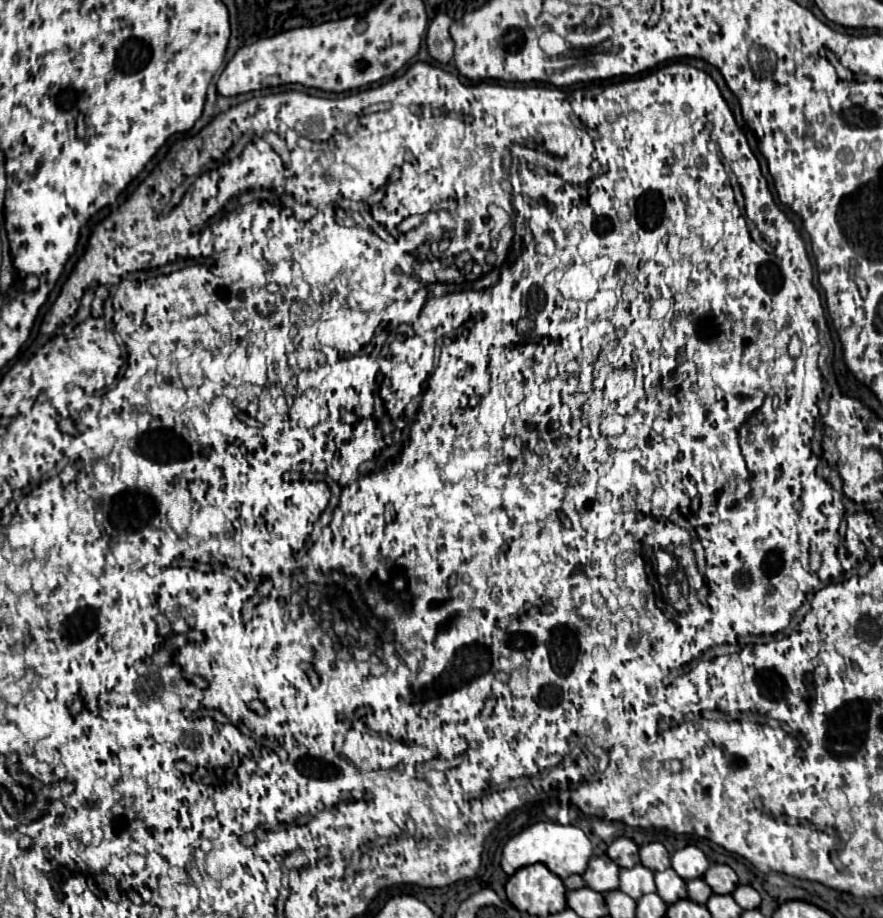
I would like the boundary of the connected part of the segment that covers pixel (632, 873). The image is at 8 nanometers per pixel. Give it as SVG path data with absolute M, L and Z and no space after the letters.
M637 863L633 869L621 869L621 885L619 889L627 893L633 899L639 899L641 895L653 893L655 891L655 881L653 881L653 871Z

